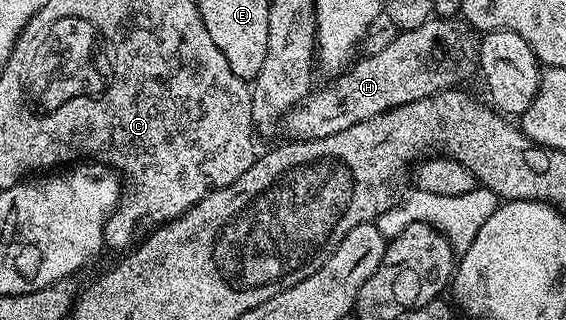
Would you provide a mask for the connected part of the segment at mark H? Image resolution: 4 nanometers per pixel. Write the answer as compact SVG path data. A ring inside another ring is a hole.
M431 18L412 30L399 31L397 35L379 52L363 60L355 59L345 72L329 81L327 88L315 87L305 99L298 101L284 117L286 132L290 135L287 137L300 140L328 138L328 134L340 134L340 130L376 118L381 112L391 112L408 102L435 96L437 92L455 87L462 76L461 68L468 69L472 62L472 32L461 19Z

